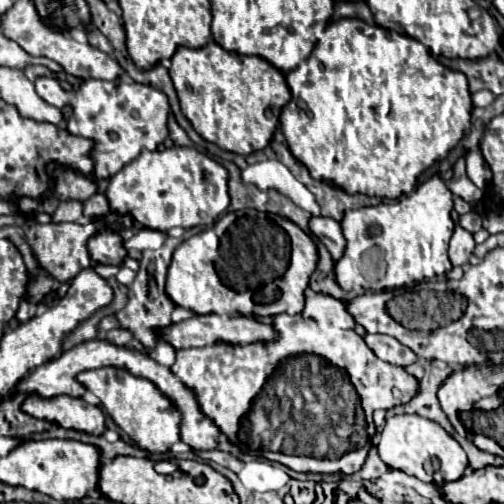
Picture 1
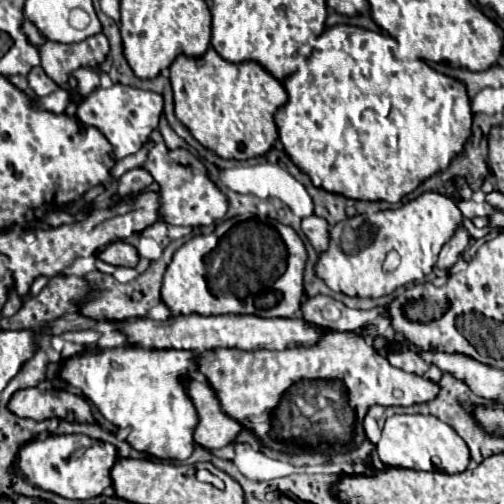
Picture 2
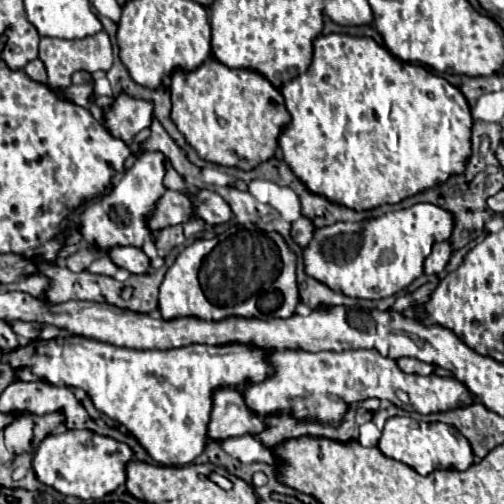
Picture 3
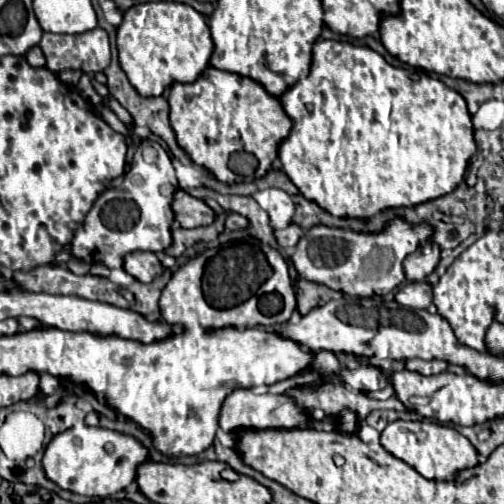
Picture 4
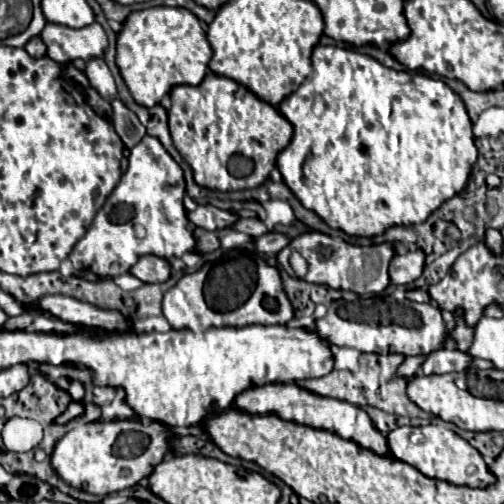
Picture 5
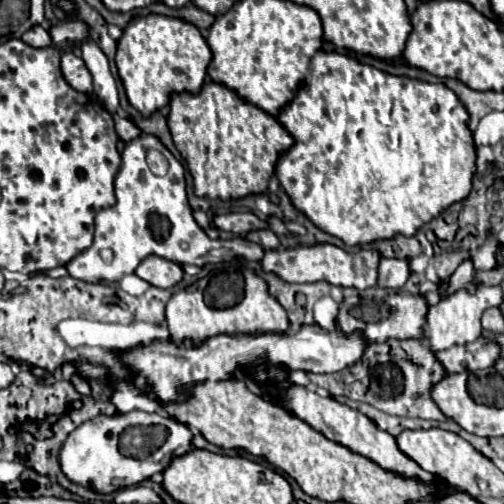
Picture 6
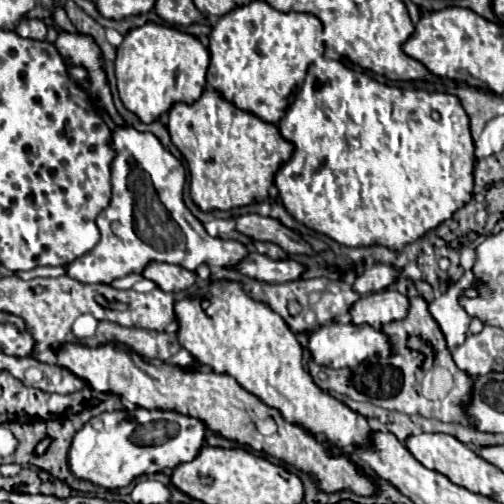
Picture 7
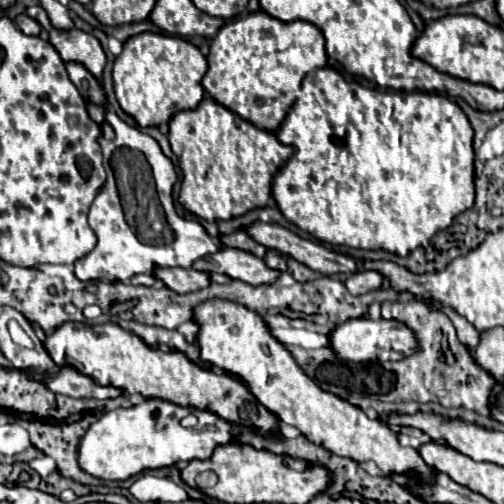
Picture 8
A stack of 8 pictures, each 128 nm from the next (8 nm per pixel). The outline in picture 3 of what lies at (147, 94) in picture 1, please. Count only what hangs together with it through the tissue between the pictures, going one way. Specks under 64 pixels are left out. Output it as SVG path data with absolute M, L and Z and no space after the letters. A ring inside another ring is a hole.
M30 60L26 66L24 66L24 70L26 70L26 74L32 78L32 80L36 80L36 82L46 82L48 78L46 78L46 72L44 72L44 62L42 60ZM120 94L104 118L104 126L112 136L122 138L126 144L132 144L134 134L150 126L152 104L146 100L130 98L128 94Z

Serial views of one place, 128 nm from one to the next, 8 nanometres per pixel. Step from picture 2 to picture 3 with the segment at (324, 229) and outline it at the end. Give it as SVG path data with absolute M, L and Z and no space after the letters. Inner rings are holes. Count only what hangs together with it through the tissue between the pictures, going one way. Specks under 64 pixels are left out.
M304 216L300 220L296 220L292 224L292 228L290 228L290 234L292 234L294 242L300 244L302 248L308 246L308 242L312 240L312 232L314 232L314 224L308 218L304 218Z

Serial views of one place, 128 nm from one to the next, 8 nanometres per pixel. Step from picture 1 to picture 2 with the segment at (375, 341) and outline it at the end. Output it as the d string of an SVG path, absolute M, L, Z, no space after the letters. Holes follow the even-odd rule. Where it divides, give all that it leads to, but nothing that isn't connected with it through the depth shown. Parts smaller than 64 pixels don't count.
M404 348L402 352L388 350L386 358L388 358L388 362L392 366L396 366L396 368L400 368L404 372L412 372L412 374L418 374L418 376L424 376L428 372L428 364L416 352L412 352L408 348Z

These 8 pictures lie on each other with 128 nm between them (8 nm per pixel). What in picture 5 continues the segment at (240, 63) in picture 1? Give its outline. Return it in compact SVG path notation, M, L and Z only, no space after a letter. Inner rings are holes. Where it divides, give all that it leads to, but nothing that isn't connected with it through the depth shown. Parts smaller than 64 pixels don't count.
M208 74L198 86L176 86L170 96L172 96L172 108L168 112L170 134L172 134L172 140L176 144L176 150L190 164L190 168L194 172L194 180L198 186L228 192L228 190L258 188L260 184L264 184L264 180L268 180L268 174L276 166L278 152L282 148L286 148L290 138L292 138L292 124L282 114L278 114L278 110L274 106L266 104L264 100L260 100L258 96L254 96L250 90L236 84L234 80L224 78L224 76L216 76L216 74ZM232 156L252 158L254 172L250 176L244 176L244 178L230 176L228 160Z

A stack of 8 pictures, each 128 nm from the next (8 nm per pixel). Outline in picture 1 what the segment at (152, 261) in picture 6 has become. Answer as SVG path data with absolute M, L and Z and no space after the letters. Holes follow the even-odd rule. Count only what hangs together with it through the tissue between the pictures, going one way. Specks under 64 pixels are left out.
M100 230L96 236L92 236L92 240L88 242L88 248L90 248L92 260L98 264L120 266L126 258L124 240L114 230Z

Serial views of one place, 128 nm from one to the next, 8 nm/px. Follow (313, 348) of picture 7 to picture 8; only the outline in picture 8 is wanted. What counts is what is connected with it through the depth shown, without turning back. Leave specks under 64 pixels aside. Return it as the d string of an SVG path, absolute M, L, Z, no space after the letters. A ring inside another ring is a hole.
M364 316L364 318L348 320L340 324L330 338L332 338L332 348L336 356L352 362L398 361L410 356L418 348L418 338L412 332L412 328L408 328L406 324L400 324L398 320L384 320L384 318L372 320Z

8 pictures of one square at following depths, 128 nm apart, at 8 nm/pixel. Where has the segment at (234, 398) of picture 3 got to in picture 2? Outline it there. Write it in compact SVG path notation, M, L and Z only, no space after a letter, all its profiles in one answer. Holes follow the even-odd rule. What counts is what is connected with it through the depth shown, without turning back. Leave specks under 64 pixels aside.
M204 376L190 378L188 394L200 416L194 440L210 450L232 444L242 430L242 424L220 412L220 400L216 400L216 392L208 388L208 380L204 380Z

